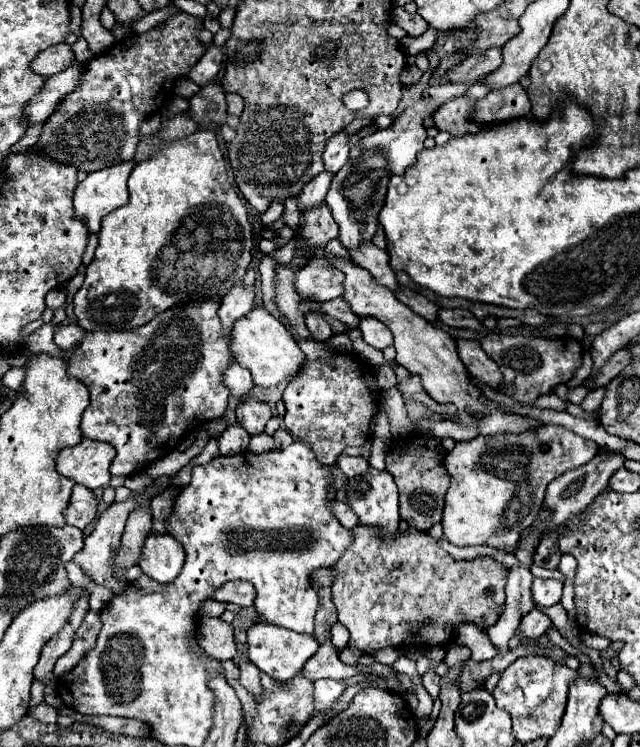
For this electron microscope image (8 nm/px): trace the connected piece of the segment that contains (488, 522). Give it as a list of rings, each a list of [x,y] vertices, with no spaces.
[[[539,426],[537,430],[515,434],[515,436],[495,436],[483,438],[477,436],[469,442],[457,442],[455,448],[445,458],[445,468],[451,476],[451,486],[445,494],[443,510],[443,536],[455,546],[477,546],[485,544],[499,550],[509,550],[519,542],[523,530],[531,528],[535,522],[535,512],[543,506],[545,488],[563,472],[585,464],[599,452],[599,444],[581,438],[575,432],[569,432],[563,426]]]

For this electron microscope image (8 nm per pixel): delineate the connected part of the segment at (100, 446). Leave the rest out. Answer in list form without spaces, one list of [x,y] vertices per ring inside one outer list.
[[[83,438],[77,446],[63,448],[59,452],[57,472],[89,490],[97,490],[109,484],[109,466],[113,458],[115,448],[111,444]]]

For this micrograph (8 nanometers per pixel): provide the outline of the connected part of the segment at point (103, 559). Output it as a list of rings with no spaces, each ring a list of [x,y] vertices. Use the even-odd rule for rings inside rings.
[[[159,476],[155,478],[151,484],[147,484],[143,490],[139,492],[133,492],[131,498],[123,500],[123,502],[113,502],[109,504],[109,508],[99,516],[97,524],[95,524],[95,530],[85,538],[85,546],[79,554],[75,554],[75,562],[87,572],[89,578],[93,578],[97,584],[105,586],[106,588],[115,591],[117,594],[121,594],[125,591],[125,587],[109,572],[109,566],[111,566],[111,560],[115,556],[115,552],[119,550],[119,540],[121,540],[121,534],[123,534],[123,528],[125,528],[125,522],[127,522],[127,516],[131,514],[131,510],[143,506],[147,500],[151,500],[153,496],[161,494],[163,490],[167,490],[171,484],[171,476]]]

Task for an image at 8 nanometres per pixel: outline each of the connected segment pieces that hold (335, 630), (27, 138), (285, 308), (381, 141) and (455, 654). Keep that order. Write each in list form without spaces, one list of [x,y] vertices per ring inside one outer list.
[[[335,622],[335,624],[331,626],[331,642],[333,642],[333,646],[335,646],[337,650],[341,650],[343,646],[347,646],[347,640],[349,640],[347,628],[345,628],[343,624]]]
[[[44,122],[30,126],[27,129],[25,136],[23,136],[23,138],[21,138],[21,140],[17,142],[17,144],[14,144],[12,146],[10,154],[23,152],[29,146],[34,145],[38,141],[41,133],[43,132],[43,127]]]
[[[277,264],[277,282],[275,282],[277,296],[275,296],[275,302],[281,310],[281,314],[289,320],[293,336],[311,340],[311,334],[307,332],[307,326],[305,326],[305,318],[299,312],[299,294],[295,292],[293,276],[295,276],[293,266]]]
[[[421,98],[401,116],[397,116],[389,128],[379,128],[375,134],[365,136],[357,146],[351,148],[347,164],[335,174],[325,198],[335,222],[339,224],[339,242],[347,250],[357,250],[361,244],[373,242],[373,236],[379,228],[379,212],[385,202],[389,178],[393,174],[403,174],[407,166],[415,164],[417,154],[423,150],[423,142],[427,138],[423,118],[429,118],[433,112],[433,104]]]
[[[456,644],[446,653],[444,663],[446,662],[446,665],[451,667],[468,661],[470,657],[471,652],[466,646]]]

